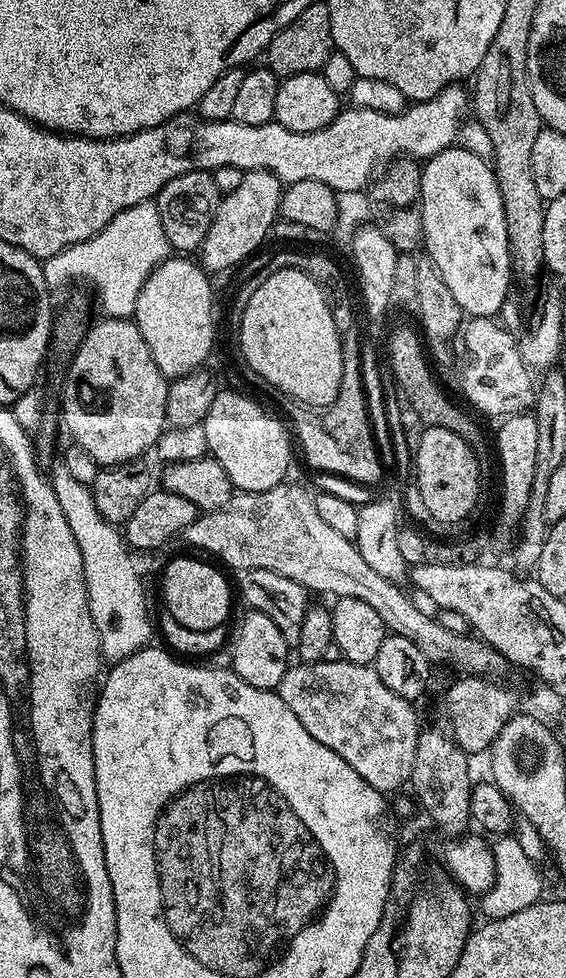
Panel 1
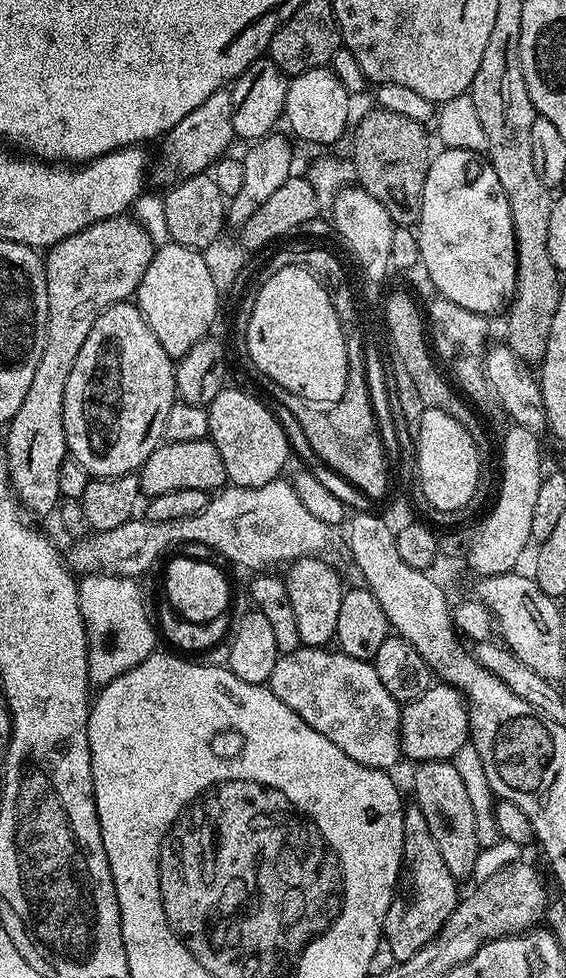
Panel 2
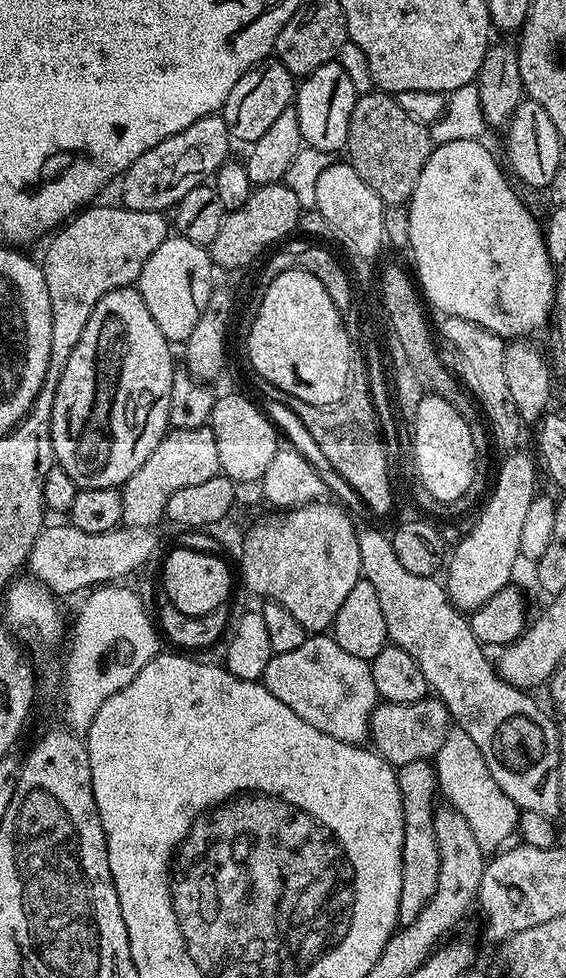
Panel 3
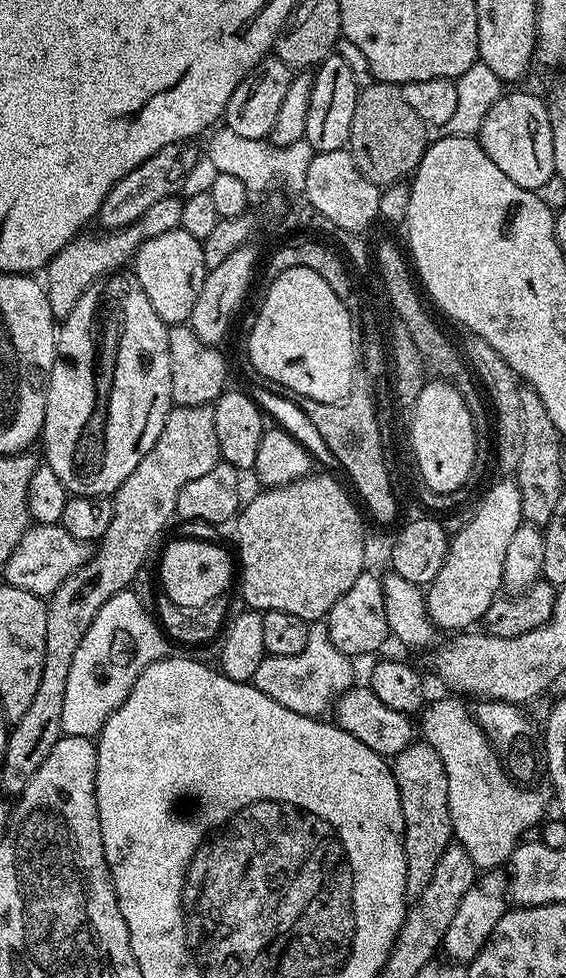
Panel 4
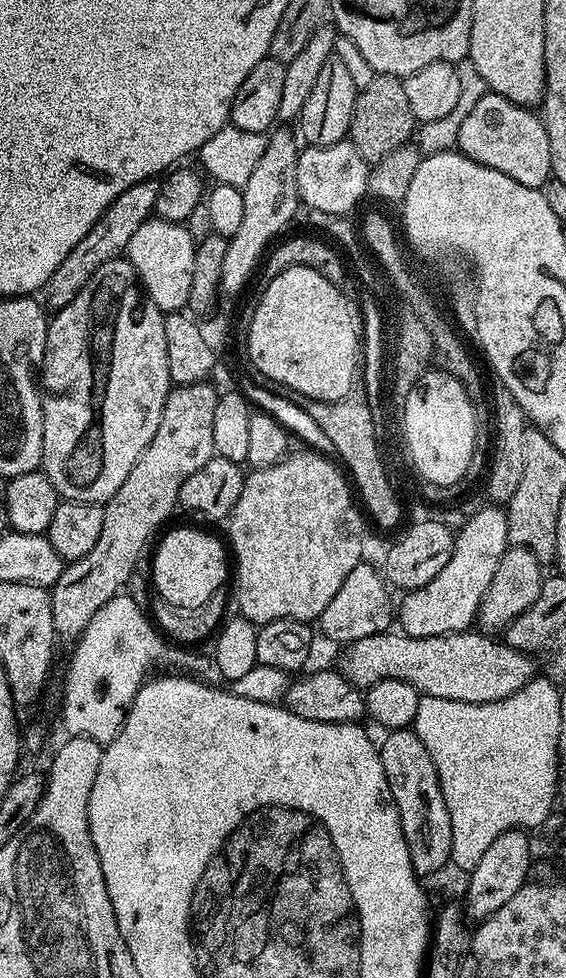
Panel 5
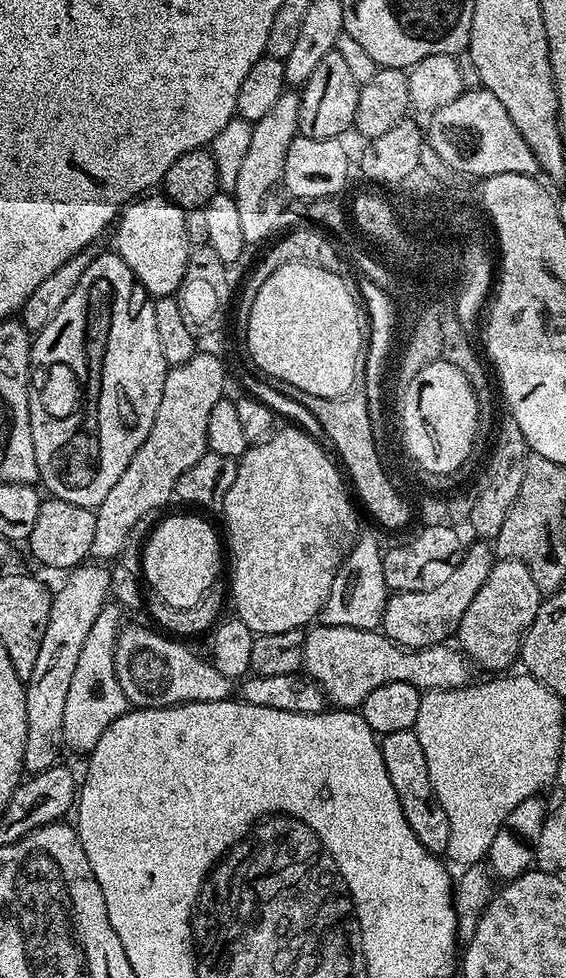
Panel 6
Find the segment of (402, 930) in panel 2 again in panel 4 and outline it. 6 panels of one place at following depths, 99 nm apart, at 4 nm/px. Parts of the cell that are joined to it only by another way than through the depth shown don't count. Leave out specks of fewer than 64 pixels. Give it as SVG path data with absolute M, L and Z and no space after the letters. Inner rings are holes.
M413 742L406 745L396 756L391 757L390 767L394 774L394 782L398 786L398 798L402 802L406 886L409 897L415 898L422 894L422 890L426 890L426 882L434 878L434 869L438 867L438 862L442 862L442 854L454 840L448 805L448 775L446 766L442 766L442 758L438 758L434 746L430 746L427 742Z

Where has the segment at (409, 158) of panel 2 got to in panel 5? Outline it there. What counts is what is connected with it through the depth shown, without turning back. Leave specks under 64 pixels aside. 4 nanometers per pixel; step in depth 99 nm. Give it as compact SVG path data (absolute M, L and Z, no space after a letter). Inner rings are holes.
M377 75L368 86L359 91L355 110L349 128L349 141L358 150L361 157L370 164L376 163L407 143L414 132L416 121L407 101L403 81L396 76Z

